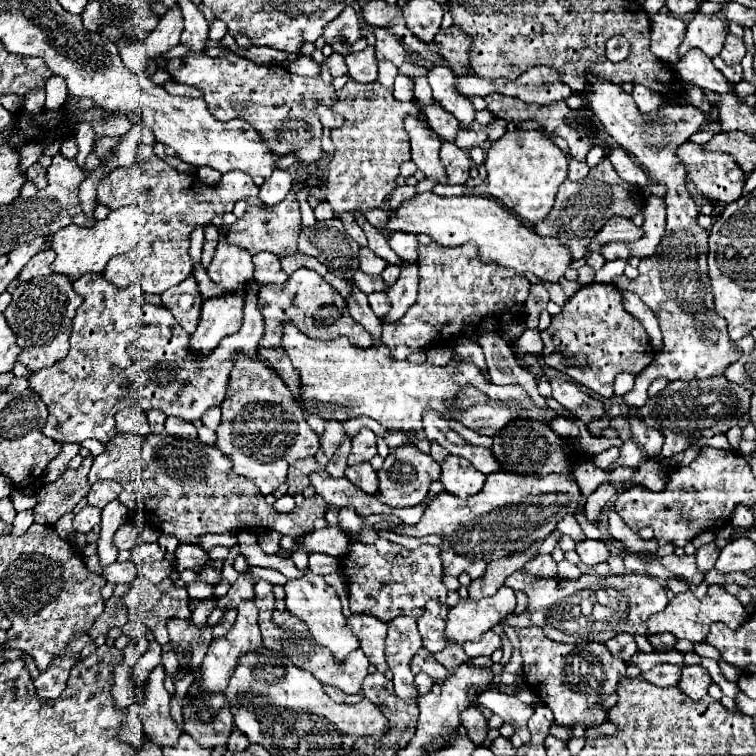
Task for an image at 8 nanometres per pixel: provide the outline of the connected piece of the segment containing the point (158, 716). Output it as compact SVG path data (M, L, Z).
M159 664L145 684L145 702L141 704L141 720L145 726L145 732L149 734L149 740L159 746L173 746L177 744L183 730L179 724L171 718L171 694L163 686L165 670L163 664Z

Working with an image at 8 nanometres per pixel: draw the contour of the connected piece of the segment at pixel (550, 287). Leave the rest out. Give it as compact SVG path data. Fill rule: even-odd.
M544 282L544 286L550 293L551 301L556 303L560 307L563 307L565 305L565 302L567 301L567 297L565 296L564 291L561 288L554 287L555 284L551 282Z

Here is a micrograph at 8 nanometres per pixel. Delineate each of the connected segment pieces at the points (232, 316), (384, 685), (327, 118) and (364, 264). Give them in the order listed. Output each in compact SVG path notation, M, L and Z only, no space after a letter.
M233 292L229 296L211 298L203 302L199 328L189 340L189 352L207 356L217 344L241 328L245 292Z
M381 672L369 674L363 680L361 690L363 690L363 696L367 700L371 700L375 706L385 706L387 710L391 710L395 706L395 702L397 702L397 696L395 696L391 680L387 680L385 674L381 674Z
M319 106L317 114L319 114L319 120L325 128L339 128L343 124L343 118L339 114L333 114L331 108L327 108L327 106Z
M361 248L359 262L361 262L361 270L363 270L365 274L381 274L381 272L389 266L387 260L379 258L379 256L377 256L373 250L369 250L369 248Z

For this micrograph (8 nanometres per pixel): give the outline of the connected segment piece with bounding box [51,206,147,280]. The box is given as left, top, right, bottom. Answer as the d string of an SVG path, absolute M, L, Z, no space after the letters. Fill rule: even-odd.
M125 206L119 210L113 210L105 220L99 220L93 228L77 228L77 226L67 226L57 230L51 236L51 248L55 250L55 260L51 264L51 270L57 274L63 274L71 280L77 280L79 276L87 272L103 272L107 262L117 256L131 252L139 240L141 240L141 228L145 224L147 216L141 208L137 206Z

